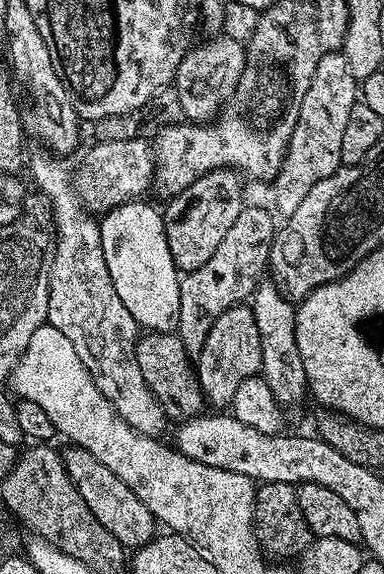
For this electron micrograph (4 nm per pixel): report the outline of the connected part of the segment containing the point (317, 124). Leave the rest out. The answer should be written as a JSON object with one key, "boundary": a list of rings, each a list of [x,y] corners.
{"boundary":[[[341,51],[329,52],[316,66],[310,79],[304,102],[300,102],[300,112],[288,150],[278,175],[272,181],[274,187],[274,204],[282,211],[283,217],[290,216],[304,202],[308,190],[324,178],[343,167],[340,158],[340,145],[344,139],[344,130],[348,123],[348,114],[359,99],[360,82],[353,76]]]}

